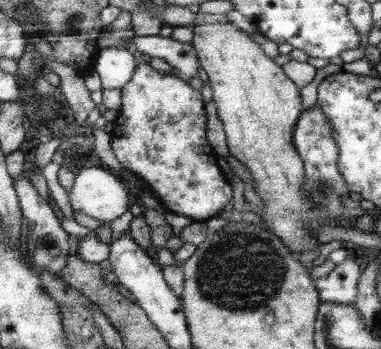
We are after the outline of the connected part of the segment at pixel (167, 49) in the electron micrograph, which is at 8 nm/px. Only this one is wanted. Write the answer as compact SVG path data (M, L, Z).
M135 35L127 39L129 49L141 51L151 57L160 57L172 66L178 76L185 80L198 76L198 54L191 43L183 43L172 37Z

